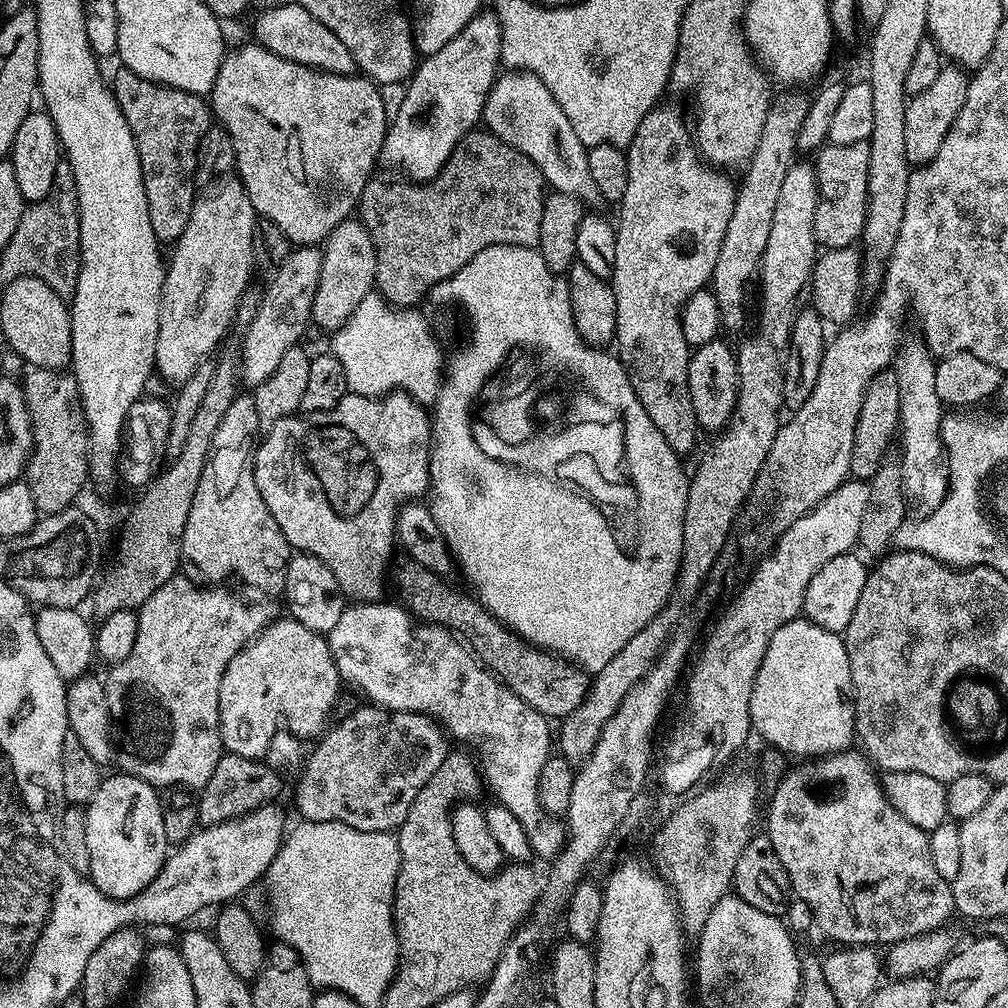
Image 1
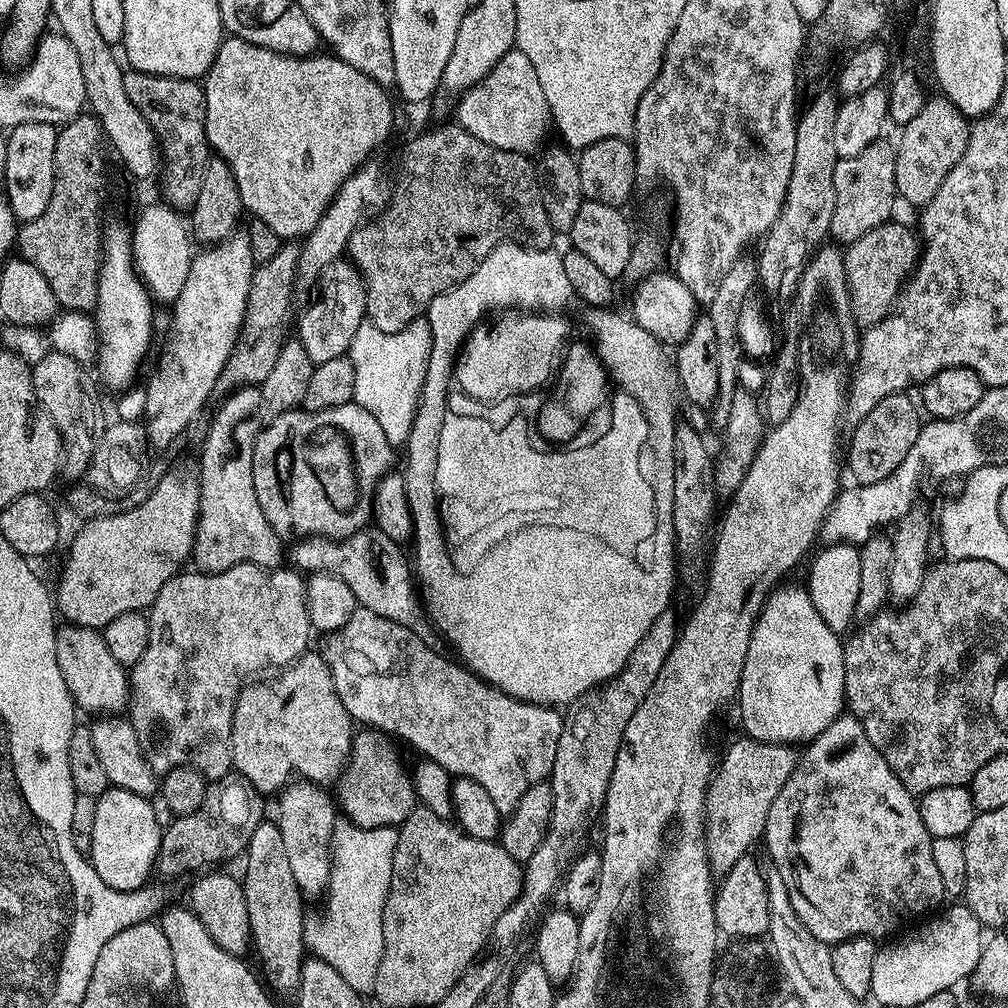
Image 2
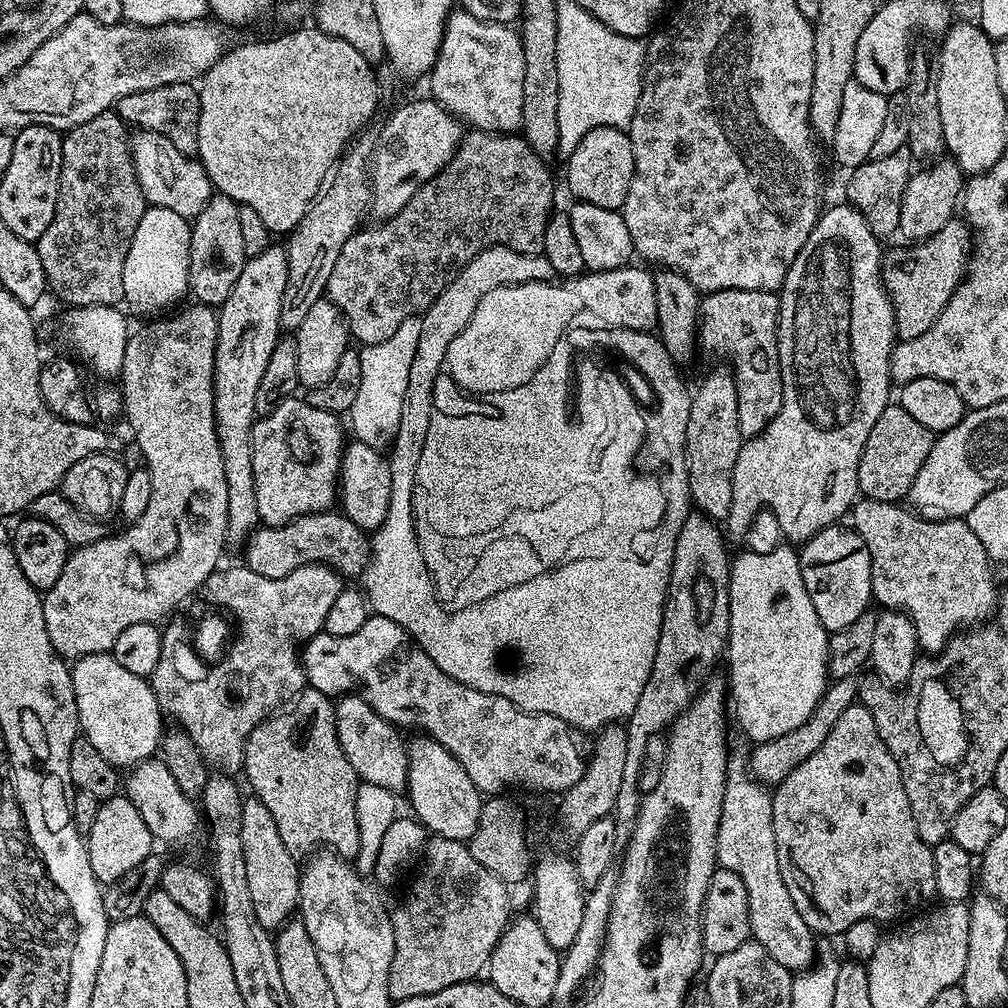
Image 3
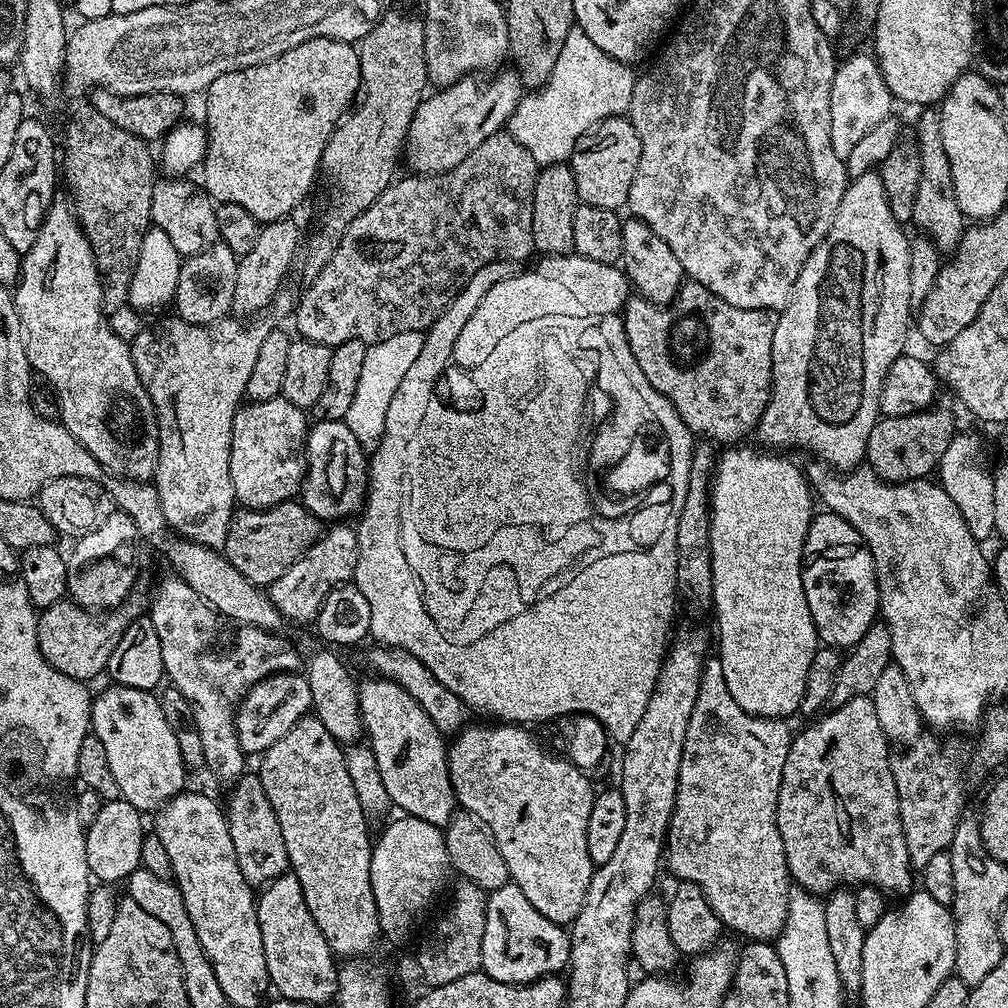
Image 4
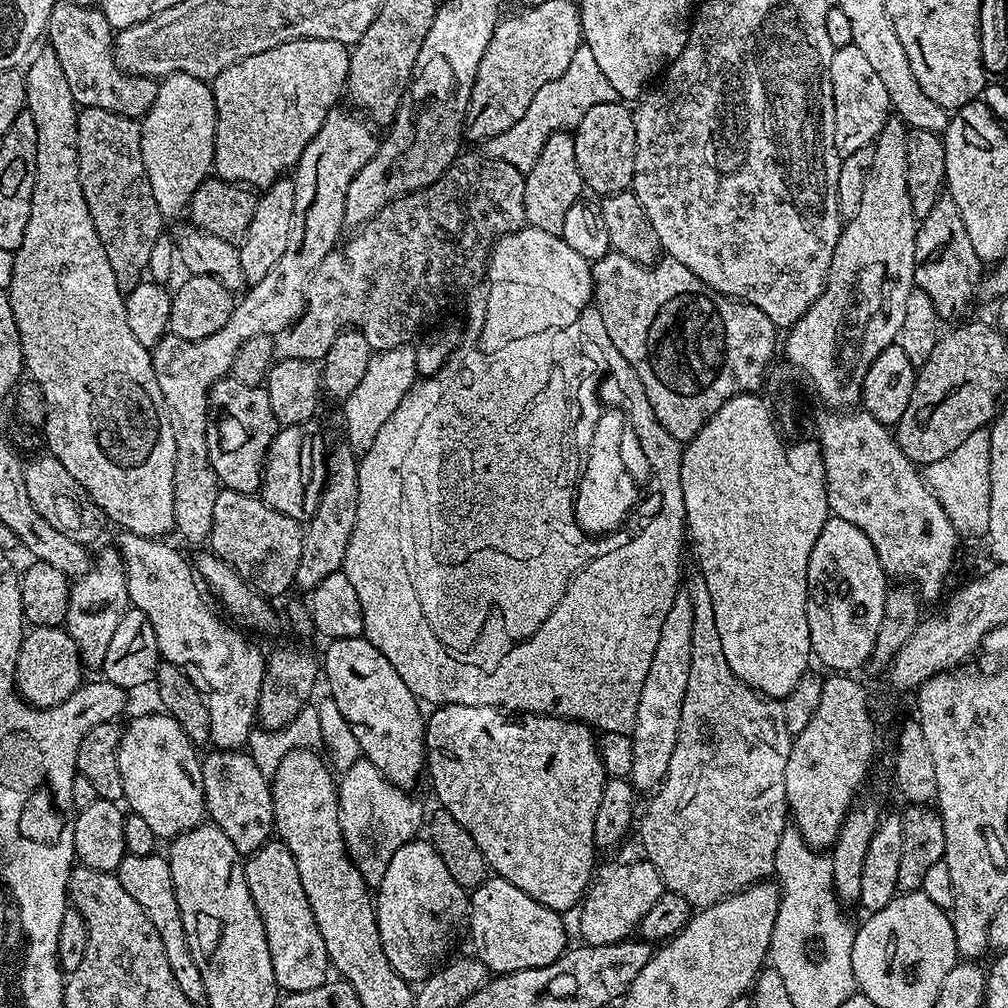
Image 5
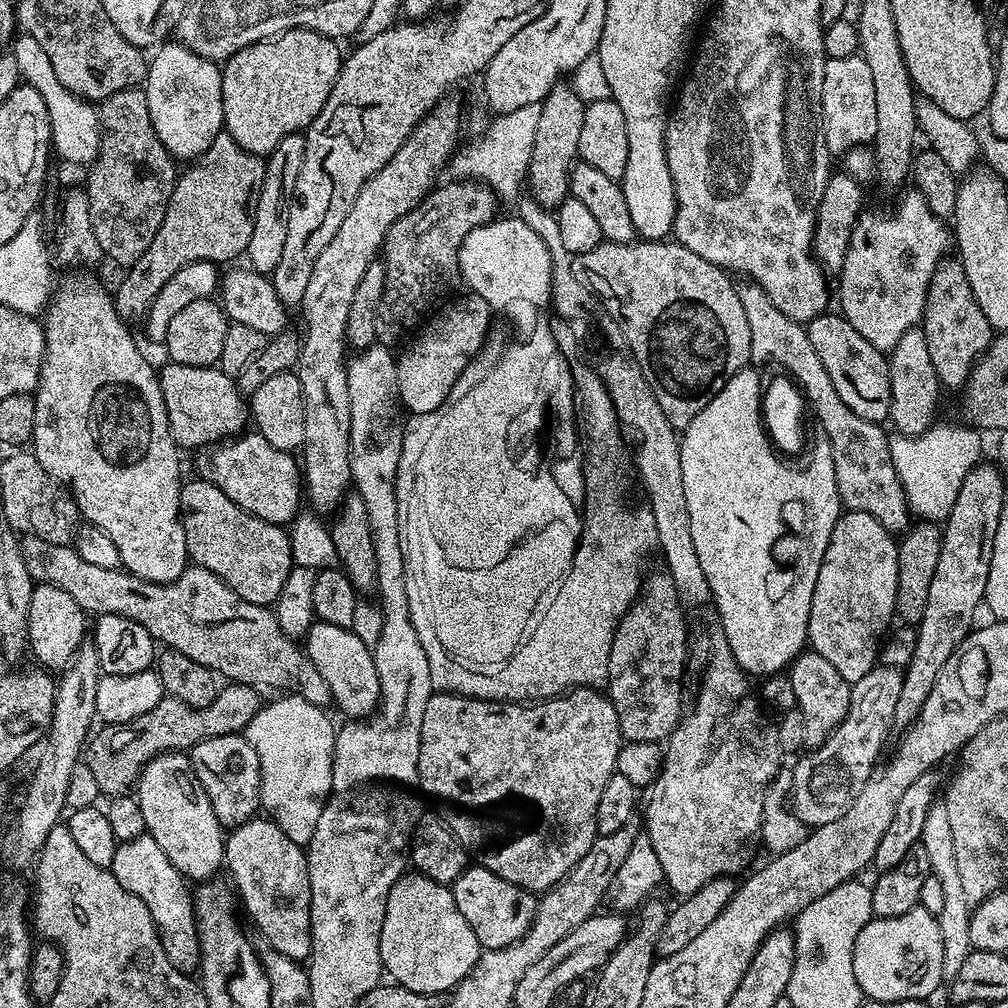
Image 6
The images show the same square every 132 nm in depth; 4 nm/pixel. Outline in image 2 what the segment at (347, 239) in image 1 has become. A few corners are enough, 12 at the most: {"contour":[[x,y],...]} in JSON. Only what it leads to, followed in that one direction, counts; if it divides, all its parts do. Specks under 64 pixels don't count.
{"contour":[[332,260],[298,339],[313,365],[348,355],[368,301],[359,270]]}

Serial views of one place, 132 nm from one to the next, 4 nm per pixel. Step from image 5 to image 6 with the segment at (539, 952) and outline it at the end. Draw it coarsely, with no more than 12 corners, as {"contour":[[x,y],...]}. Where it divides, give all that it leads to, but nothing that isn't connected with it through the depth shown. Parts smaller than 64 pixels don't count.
{"contour":[[469,866],[450,887],[481,949],[532,925],[537,897]]}

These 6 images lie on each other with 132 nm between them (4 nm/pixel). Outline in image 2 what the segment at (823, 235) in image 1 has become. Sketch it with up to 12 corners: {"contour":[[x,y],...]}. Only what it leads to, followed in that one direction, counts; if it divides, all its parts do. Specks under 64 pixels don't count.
{"contour":[[887,138],[837,159],[831,239],[847,246],[898,205]]}

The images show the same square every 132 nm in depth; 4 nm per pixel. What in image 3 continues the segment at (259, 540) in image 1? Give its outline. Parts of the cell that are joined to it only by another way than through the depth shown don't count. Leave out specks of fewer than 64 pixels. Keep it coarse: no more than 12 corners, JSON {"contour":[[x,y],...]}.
{"contour":[[288,254],[247,257],[216,317],[228,540],[260,524],[252,428],[282,339]]}

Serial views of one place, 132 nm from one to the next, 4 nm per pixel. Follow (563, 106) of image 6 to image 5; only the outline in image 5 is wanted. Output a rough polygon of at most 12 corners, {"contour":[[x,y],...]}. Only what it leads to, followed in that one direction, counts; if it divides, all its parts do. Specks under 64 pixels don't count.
{"contour":[[571,131],[555,132],[524,177],[527,223],[560,235],[581,199]]}

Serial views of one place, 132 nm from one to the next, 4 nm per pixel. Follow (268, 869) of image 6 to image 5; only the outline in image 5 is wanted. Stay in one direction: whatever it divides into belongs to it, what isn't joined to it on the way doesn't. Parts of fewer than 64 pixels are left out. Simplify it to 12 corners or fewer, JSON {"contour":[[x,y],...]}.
{"contour":[[273,838],[244,860],[277,989],[330,979],[294,854]]}

